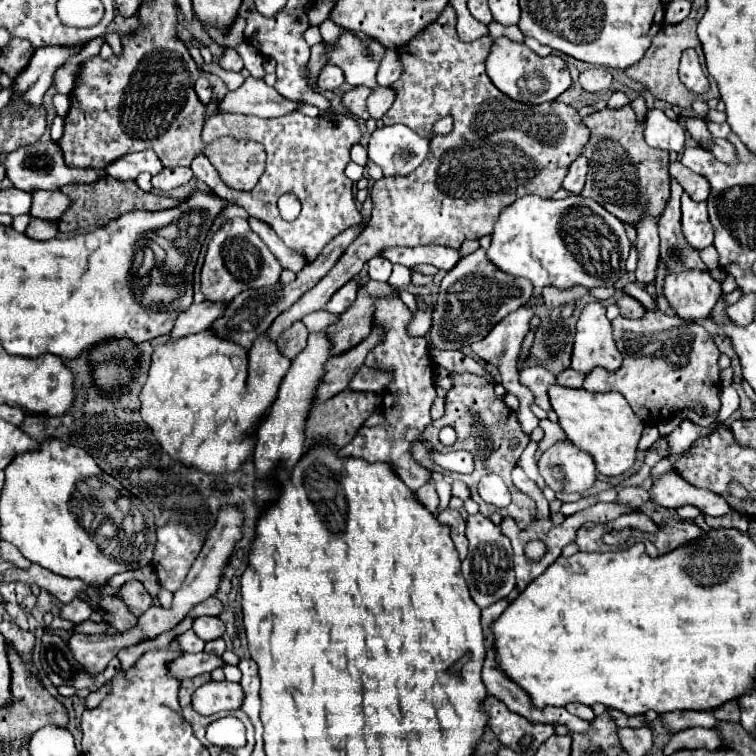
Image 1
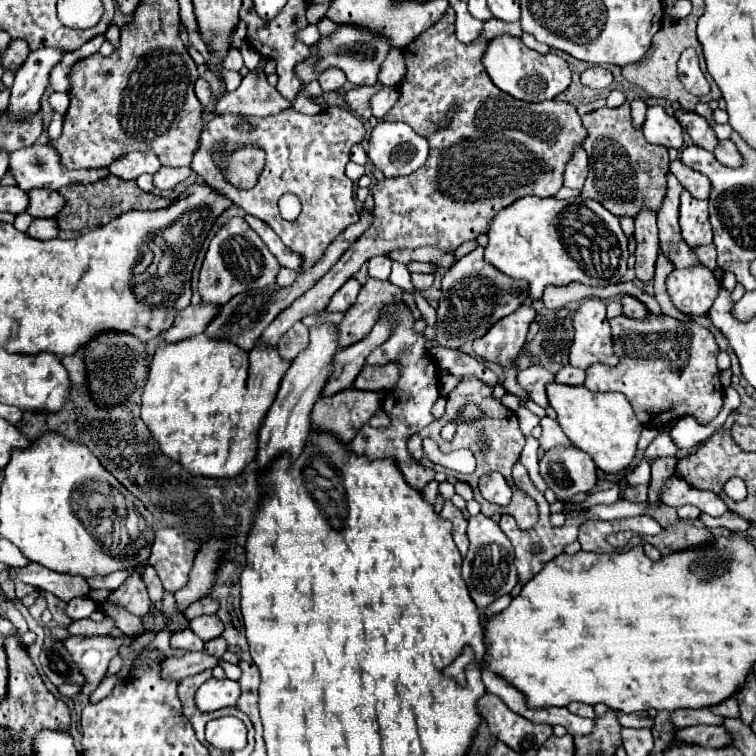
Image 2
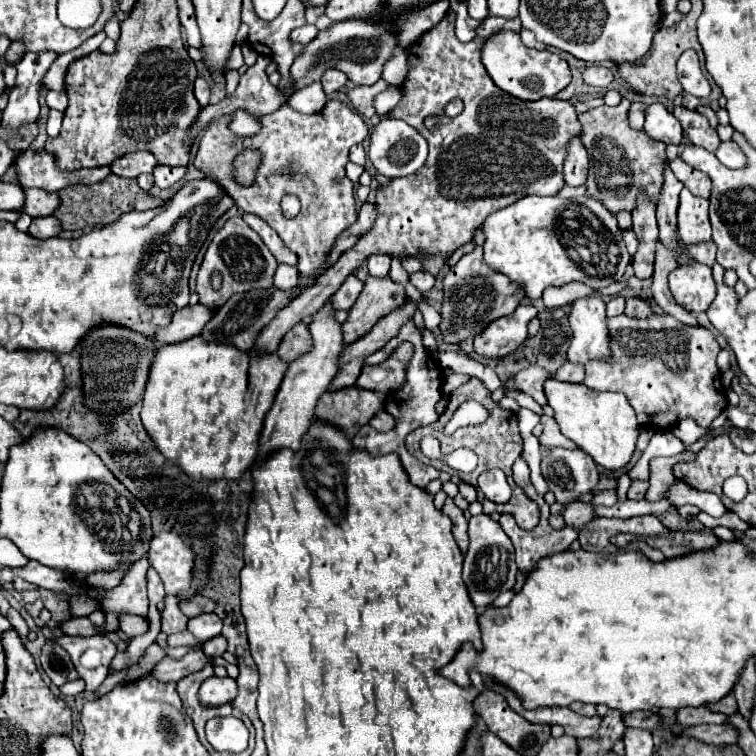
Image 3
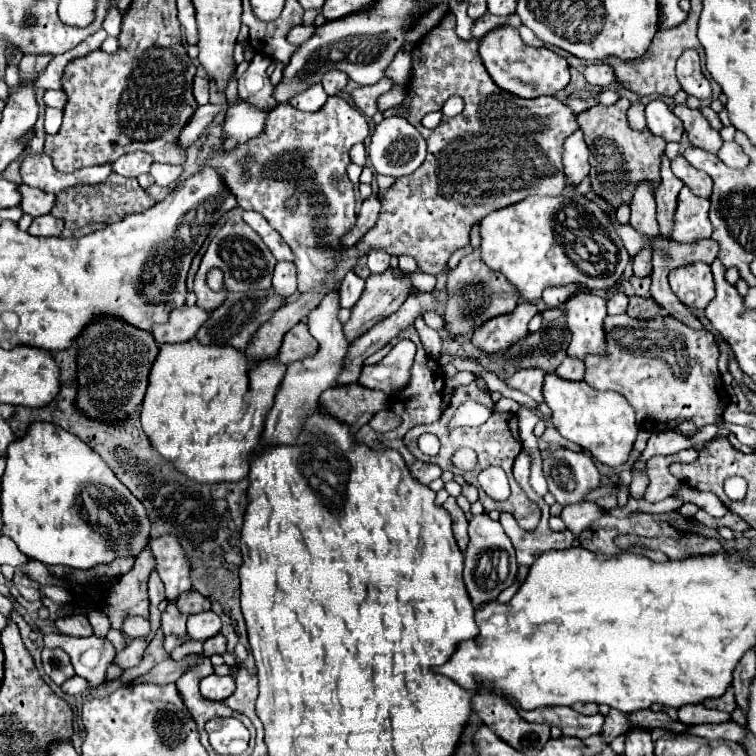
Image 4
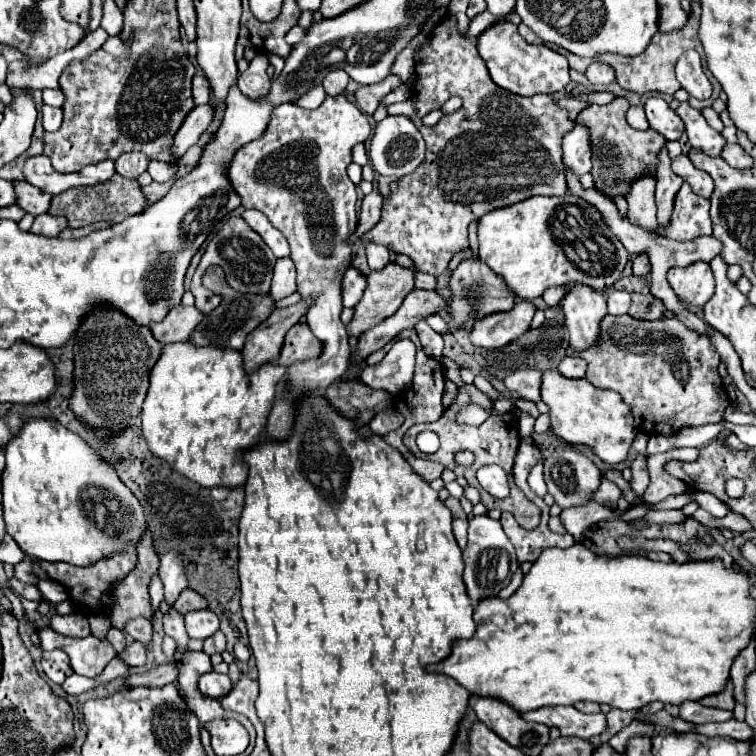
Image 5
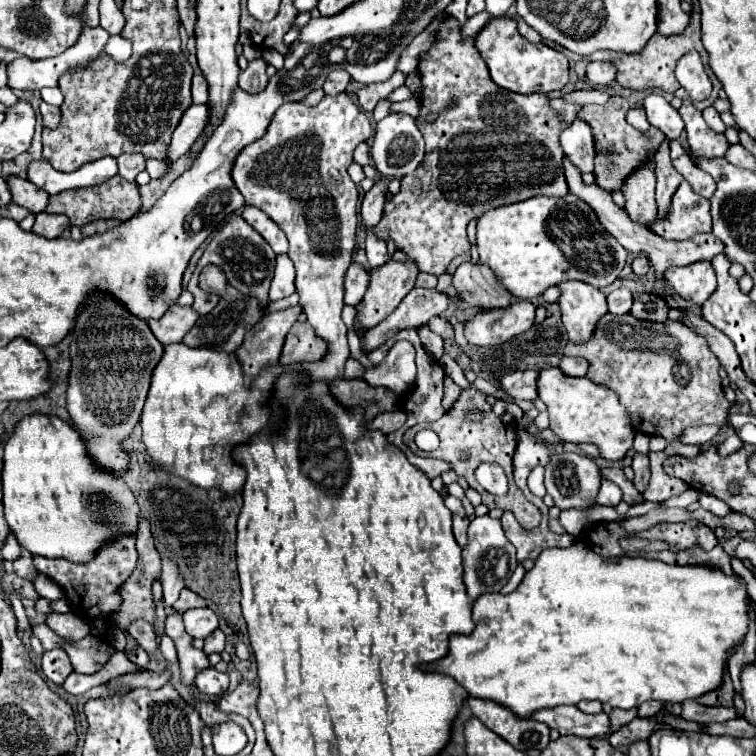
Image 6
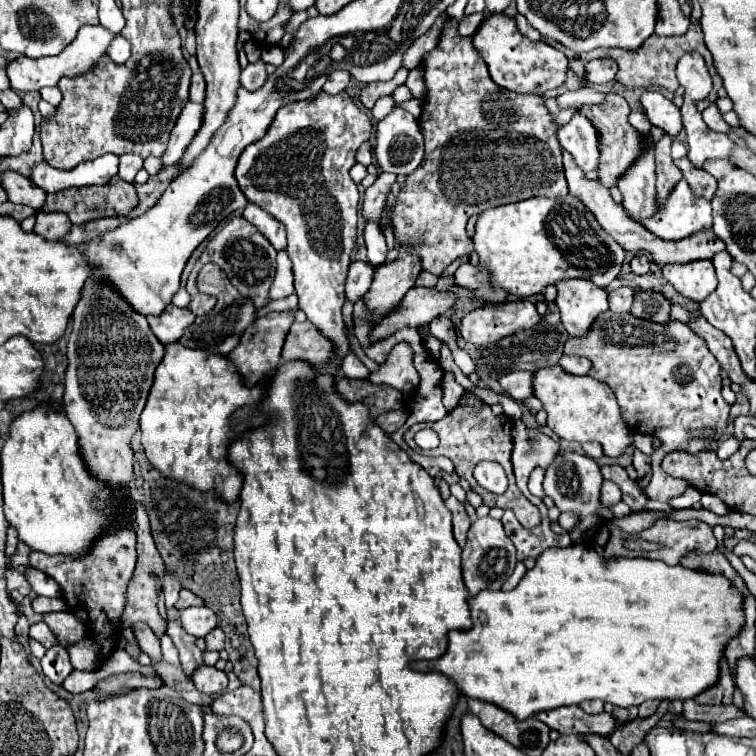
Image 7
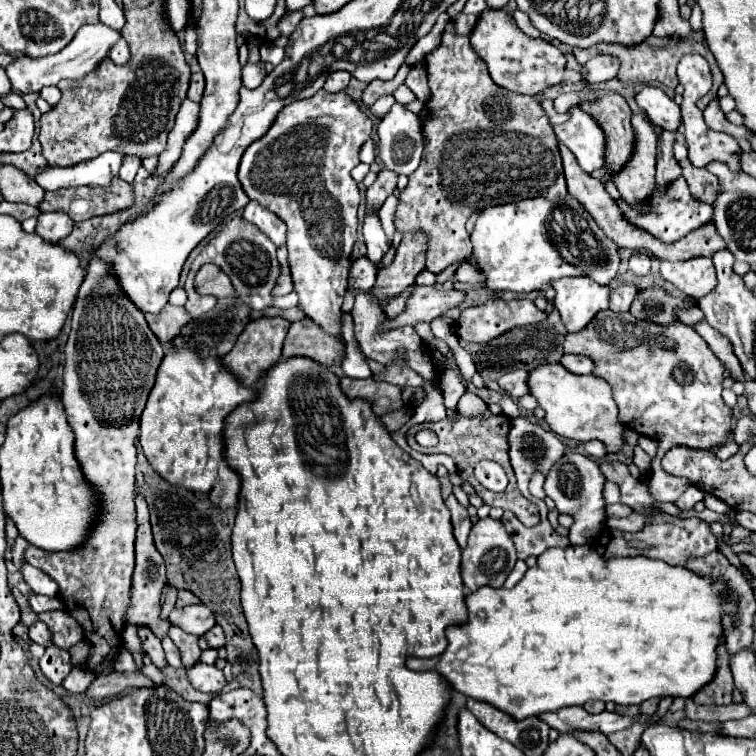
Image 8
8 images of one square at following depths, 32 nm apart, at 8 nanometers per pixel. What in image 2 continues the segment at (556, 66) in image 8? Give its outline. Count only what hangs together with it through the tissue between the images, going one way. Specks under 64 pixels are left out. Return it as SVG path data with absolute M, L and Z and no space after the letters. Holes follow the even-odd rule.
M502 34L490 40L482 62L486 66L488 76L500 90L524 102L552 100L570 84L570 70L568 70L566 60L562 60L558 54L552 54L552 52L540 54L536 50L530 50L522 44L520 38L510 36L510 34Z

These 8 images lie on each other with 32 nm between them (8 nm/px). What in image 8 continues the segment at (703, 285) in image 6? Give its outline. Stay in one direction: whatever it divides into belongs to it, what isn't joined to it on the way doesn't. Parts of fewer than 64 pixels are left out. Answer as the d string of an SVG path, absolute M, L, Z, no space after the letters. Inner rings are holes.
M692 258L692 260L682 260L682 262L660 262L660 272L662 278L672 282L682 294L686 296L694 296L696 300L706 296L708 292L712 292L712 288L716 286L716 272L714 272L714 264L710 258Z

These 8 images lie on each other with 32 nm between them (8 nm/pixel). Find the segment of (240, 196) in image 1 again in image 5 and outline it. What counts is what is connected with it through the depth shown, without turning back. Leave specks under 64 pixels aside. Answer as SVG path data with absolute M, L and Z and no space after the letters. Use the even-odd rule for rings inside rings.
M344 94L338 96L326 96L326 100L314 108L306 110L298 104L280 104L268 122L266 132L258 138L242 146L228 168L228 178L234 186L234 190L242 196L242 206L244 208L256 208L272 220L276 228L286 236L290 244L290 258L298 270L298 292L302 300L308 300L308 312L306 312L306 322L312 328L314 336L322 340L324 352L316 360L306 360L306 362L296 362L288 368L286 378L288 378L288 390L280 392L276 396L274 408L268 416L268 426L266 426L266 436L284 440L292 432L292 422L294 422L294 402L296 396L314 390L314 388L328 388L334 380L338 380L346 372L346 364L350 360L350 346L348 346L348 334L346 326L340 320L342 312L342 276L352 260L352 232L356 230L358 218L356 218L356 186L346 174L348 164L352 162L352 148L360 142L366 142L370 136L372 128L368 122L368 116L356 108Z

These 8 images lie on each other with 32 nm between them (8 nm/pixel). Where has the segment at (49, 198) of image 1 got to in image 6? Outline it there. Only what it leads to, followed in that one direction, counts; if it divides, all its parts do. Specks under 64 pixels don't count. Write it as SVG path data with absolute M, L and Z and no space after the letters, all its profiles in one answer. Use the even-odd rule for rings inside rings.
M6 176L4 178L10 192L12 192L12 202L18 204L18 206L24 206L28 210L32 210L34 214L38 212L44 212L46 208L46 202L48 202L48 194L36 186L32 186L30 180L26 178L20 178L20 176Z

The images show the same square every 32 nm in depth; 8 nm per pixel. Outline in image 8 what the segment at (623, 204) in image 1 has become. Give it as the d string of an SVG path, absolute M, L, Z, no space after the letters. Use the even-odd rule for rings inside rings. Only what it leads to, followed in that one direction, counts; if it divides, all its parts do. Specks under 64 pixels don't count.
M590 88L596 94L596 100L582 102L582 110L594 116L606 134L606 156L604 166L612 172L618 172L632 156L634 130L630 126L632 110L626 100L608 88Z

